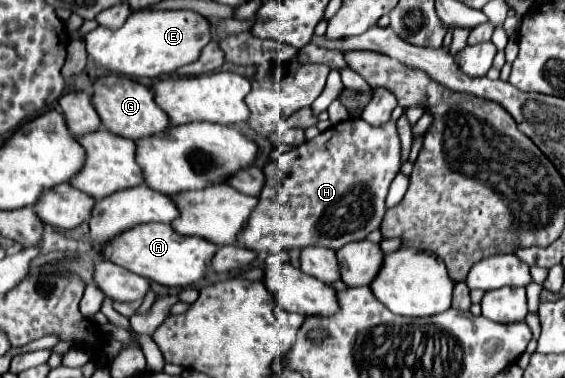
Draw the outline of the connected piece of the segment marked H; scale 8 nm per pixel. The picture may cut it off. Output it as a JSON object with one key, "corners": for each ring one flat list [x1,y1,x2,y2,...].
{"corners":[[363,119,341,121,265,167,265,189,239,243,257,253,279,253,279,249,311,245,337,251,351,241,361,241,379,229,387,189,399,169,401,141,393,119,385,125,369,125]]}

